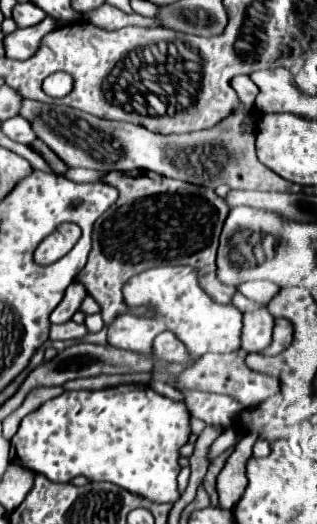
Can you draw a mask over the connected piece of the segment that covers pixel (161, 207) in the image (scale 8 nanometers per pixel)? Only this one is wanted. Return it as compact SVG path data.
M129 170L129 172L109 172L105 174L103 182L113 184L119 190L119 200L97 220L93 228L93 248L89 254L89 260L85 268L77 274L77 280L81 280L87 288L87 294L97 300L101 306L101 316L105 324L109 326L119 314L127 312L125 300L123 300L123 286L129 278L135 274L155 268L155 266L175 266L175 264L189 264L199 270L199 278L203 284L209 286L209 296L219 304L231 304L231 298L235 294L235 288L229 284L223 284L217 278L217 246L219 246L219 234L223 228L223 222L229 214L229 206L223 198L215 194L211 188L187 184L181 180L165 178L155 172L147 170Z

